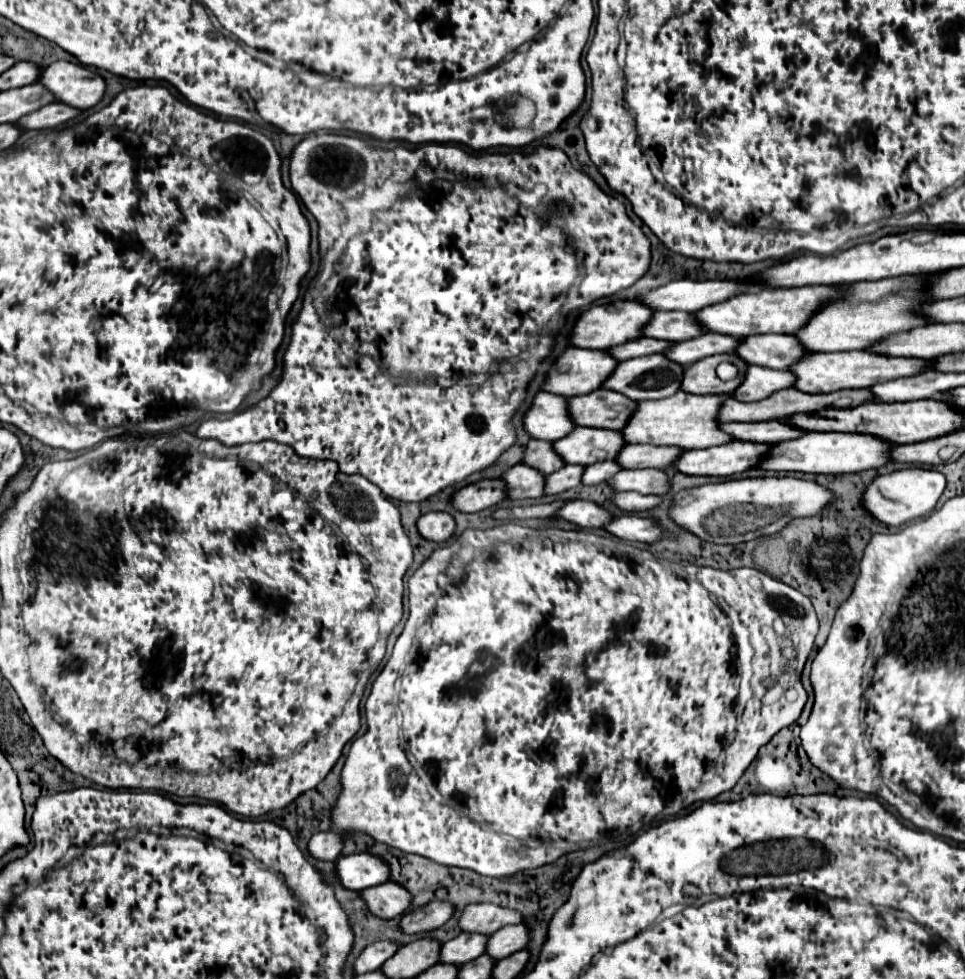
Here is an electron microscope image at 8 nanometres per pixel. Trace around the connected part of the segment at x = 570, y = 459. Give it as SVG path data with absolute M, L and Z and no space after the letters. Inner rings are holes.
M577 427L569 437L553 443L553 451L563 459L565 465L593 465L599 461L611 461L625 445L619 431Z

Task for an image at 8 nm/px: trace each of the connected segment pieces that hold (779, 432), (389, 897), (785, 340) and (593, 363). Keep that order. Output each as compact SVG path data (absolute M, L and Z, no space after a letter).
M761 421L761 423L723 423L721 431L729 433L737 441L747 443L777 443L785 439L799 437L803 431L785 425L781 421Z
M393 881L363 889L359 891L359 897L365 901L369 913L379 919L393 919L405 913L405 909L411 905L409 891L405 891L405 887Z
M757 335L743 337L735 355L739 355L739 359L743 359L747 365L785 371L807 355L807 351L801 349L793 335Z
M569 347L555 359L541 385L541 391L561 397L587 395L599 389L605 377L609 377L615 367L617 361L605 351Z

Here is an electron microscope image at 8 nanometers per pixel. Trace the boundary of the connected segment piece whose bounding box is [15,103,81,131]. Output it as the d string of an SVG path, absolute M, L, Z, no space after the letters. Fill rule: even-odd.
M49 103L33 113L29 113L27 117L21 117L21 121L17 121L15 125L23 131L31 131L31 129L51 129L57 125L67 123L69 119L77 117L81 111L79 109L71 109L67 105L61 103Z

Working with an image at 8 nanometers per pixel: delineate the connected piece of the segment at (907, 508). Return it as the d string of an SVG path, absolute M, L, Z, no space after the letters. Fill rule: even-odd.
M909 467L909 469L899 469L891 471L885 475L877 475L865 489L861 503L865 505L867 513L875 517L877 521L889 525L889 527L899 527L907 521L925 517L931 513L937 505L937 499L941 497L945 489L945 475L933 469L921 469L921 467Z

